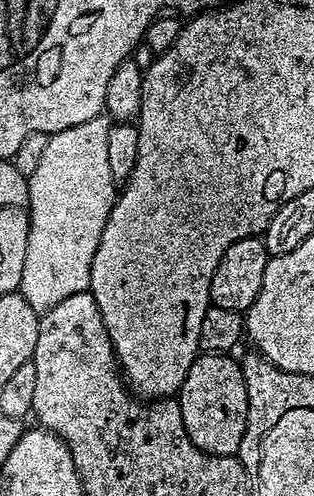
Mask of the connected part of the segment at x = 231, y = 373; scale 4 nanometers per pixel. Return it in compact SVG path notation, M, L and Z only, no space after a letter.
M202 353L194 358L192 367L188 371L188 375L184 379L181 389L176 394L176 400L180 407L180 415L182 416L182 425L186 428L186 434L192 439L192 443L197 449L203 449L205 453L211 453L217 457L233 457L242 448L242 436L246 430L246 416L248 415L248 395L246 394L246 384L242 378L242 366L237 360L233 361L233 356L225 353Z

